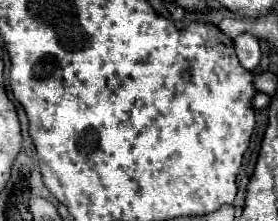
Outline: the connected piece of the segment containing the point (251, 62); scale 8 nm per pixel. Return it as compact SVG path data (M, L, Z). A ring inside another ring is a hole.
M239 35L235 39L235 51L239 57L239 63L247 71L255 71L255 67L261 63L261 51L259 51L259 41L251 35Z

